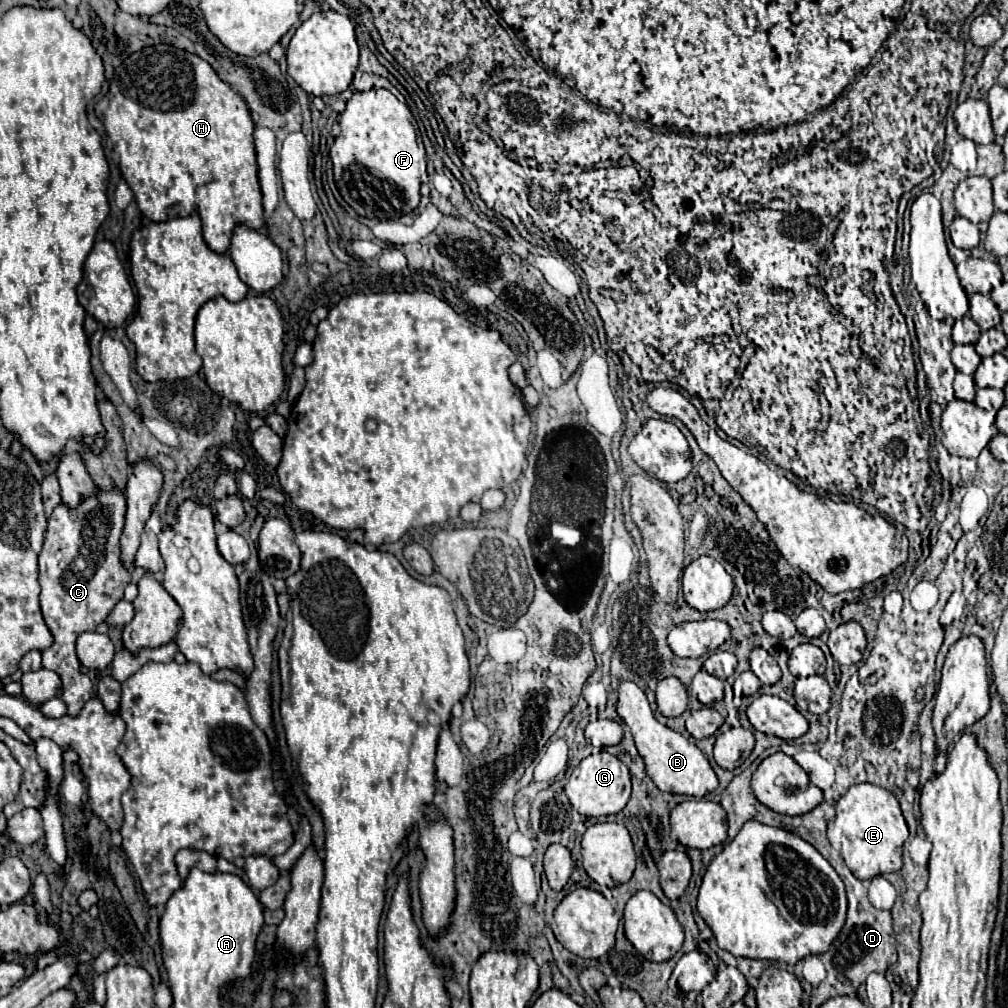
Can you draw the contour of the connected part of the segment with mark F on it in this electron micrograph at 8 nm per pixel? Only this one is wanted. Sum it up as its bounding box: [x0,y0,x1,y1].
[330,90,437,220]

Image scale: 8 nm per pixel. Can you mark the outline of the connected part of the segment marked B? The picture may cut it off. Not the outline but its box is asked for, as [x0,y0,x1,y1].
[617,682,719,798]

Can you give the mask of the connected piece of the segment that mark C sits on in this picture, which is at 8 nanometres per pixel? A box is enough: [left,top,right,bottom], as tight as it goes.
[39,486,131,716]

